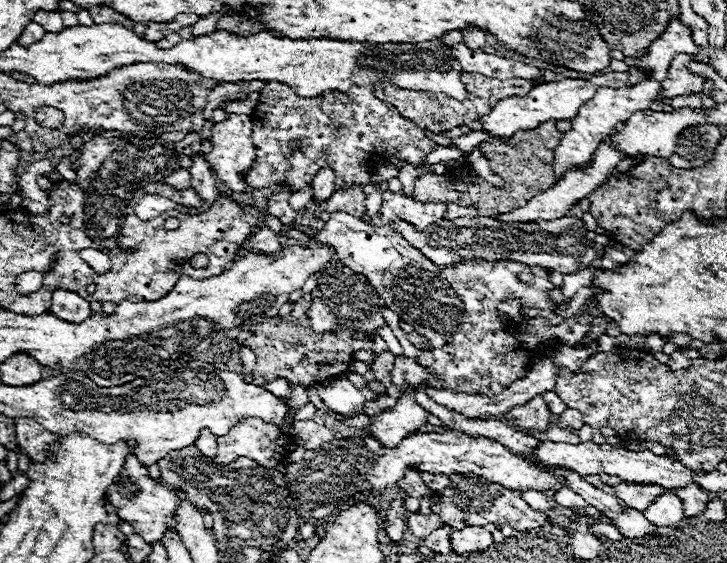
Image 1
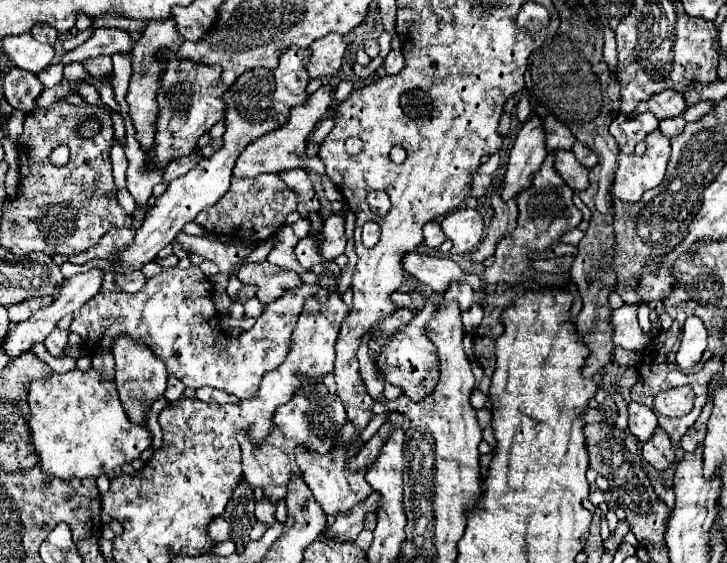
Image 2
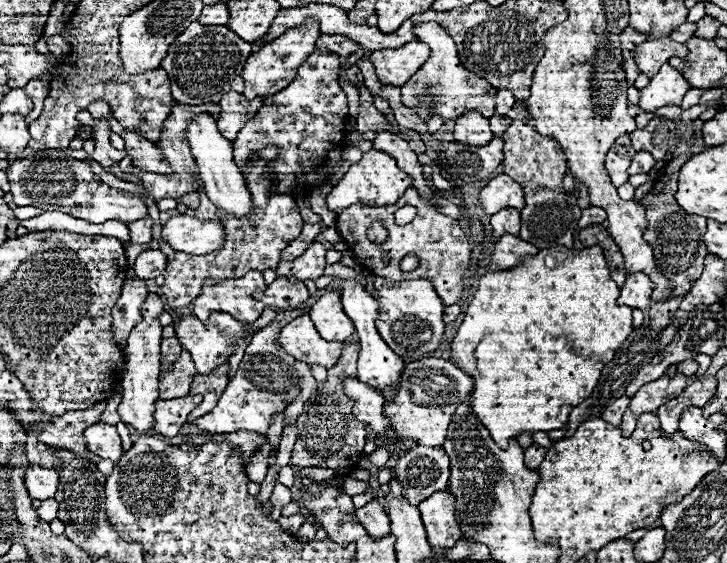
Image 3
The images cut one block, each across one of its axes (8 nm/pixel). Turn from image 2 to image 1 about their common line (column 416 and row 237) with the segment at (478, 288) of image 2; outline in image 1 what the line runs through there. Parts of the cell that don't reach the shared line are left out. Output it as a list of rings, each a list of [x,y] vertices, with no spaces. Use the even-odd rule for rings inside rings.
[[[260,226],[256,230],[256,234],[252,234],[250,238],[250,246],[254,252],[264,252],[264,254],[274,254],[276,250],[280,250],[280,236],[274,234],[268,226]]]

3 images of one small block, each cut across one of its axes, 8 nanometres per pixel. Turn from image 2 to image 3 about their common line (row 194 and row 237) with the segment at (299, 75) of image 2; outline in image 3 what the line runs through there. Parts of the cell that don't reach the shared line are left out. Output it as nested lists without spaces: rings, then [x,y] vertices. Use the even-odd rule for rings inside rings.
[[[174,216],[162,224],[162,240],[178,252],[208,254],[224,244],[224,228],[220,222],[200,222],[196,216]]]

